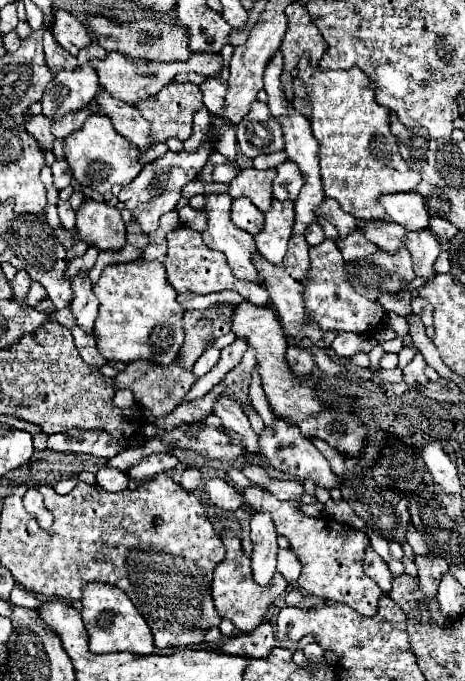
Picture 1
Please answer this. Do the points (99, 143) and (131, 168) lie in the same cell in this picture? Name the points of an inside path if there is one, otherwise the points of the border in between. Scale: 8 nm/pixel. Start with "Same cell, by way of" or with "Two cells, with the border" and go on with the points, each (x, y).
Same cell, by way of (129, 172)

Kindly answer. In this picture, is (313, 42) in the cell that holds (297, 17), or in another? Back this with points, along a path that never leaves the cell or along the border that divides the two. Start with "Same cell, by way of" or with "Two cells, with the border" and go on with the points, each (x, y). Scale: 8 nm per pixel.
Same cell, by way of (299, 30)

